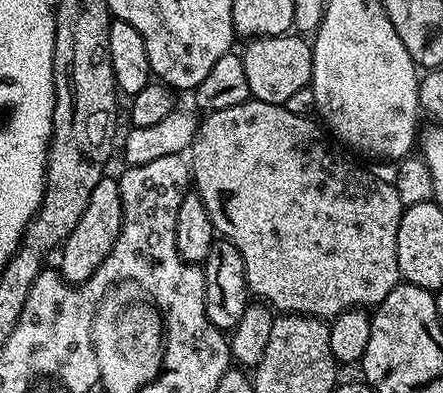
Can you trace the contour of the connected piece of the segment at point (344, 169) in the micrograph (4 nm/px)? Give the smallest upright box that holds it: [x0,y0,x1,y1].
[188,98,404,318]

